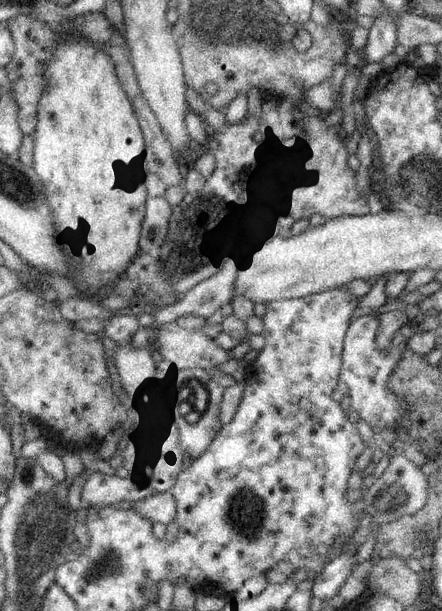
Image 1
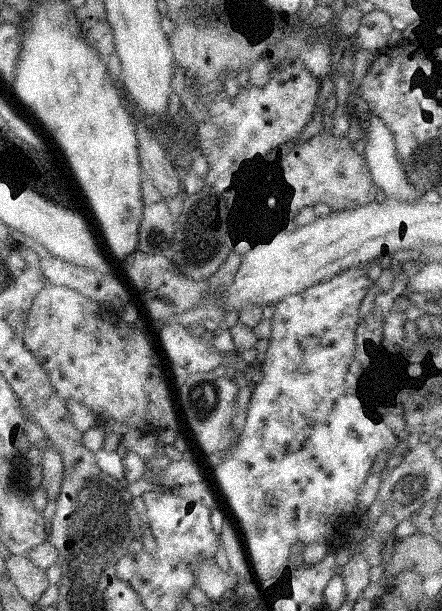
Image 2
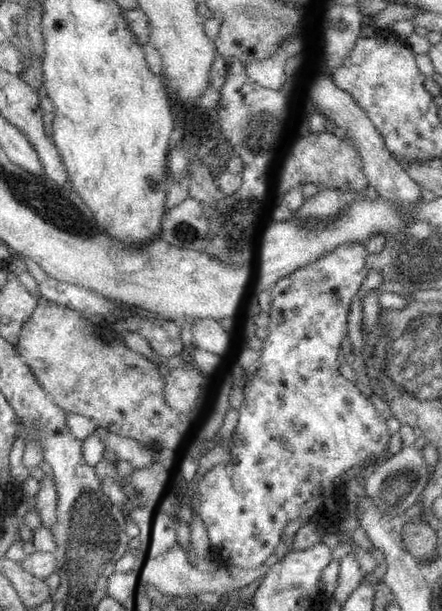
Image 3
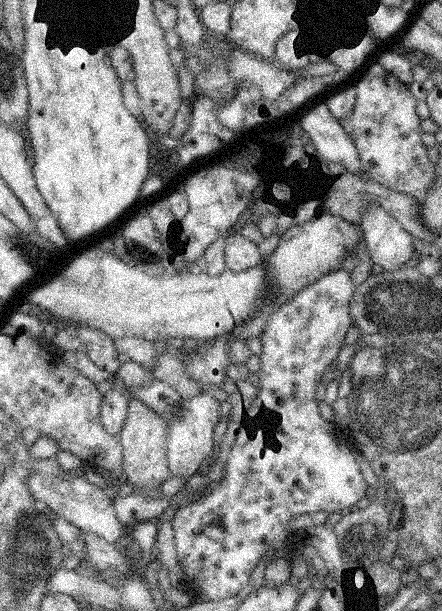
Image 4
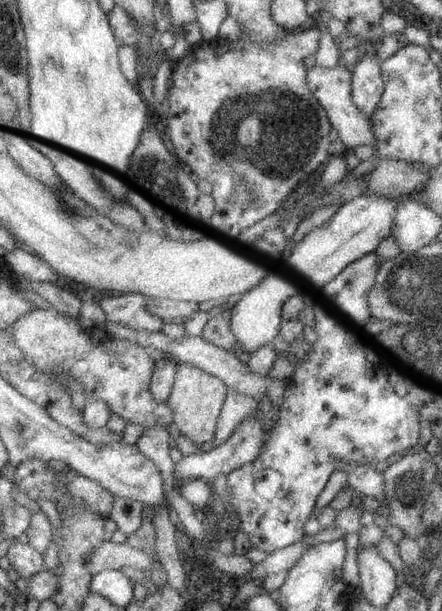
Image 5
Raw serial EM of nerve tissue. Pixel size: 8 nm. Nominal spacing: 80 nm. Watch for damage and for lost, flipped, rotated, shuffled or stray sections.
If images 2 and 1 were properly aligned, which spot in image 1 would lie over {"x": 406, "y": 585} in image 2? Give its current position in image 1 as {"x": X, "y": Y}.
{"x": 374, "y": 601}

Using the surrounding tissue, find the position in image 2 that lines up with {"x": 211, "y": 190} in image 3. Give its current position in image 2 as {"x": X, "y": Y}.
{"x": 180, "y": 194}

